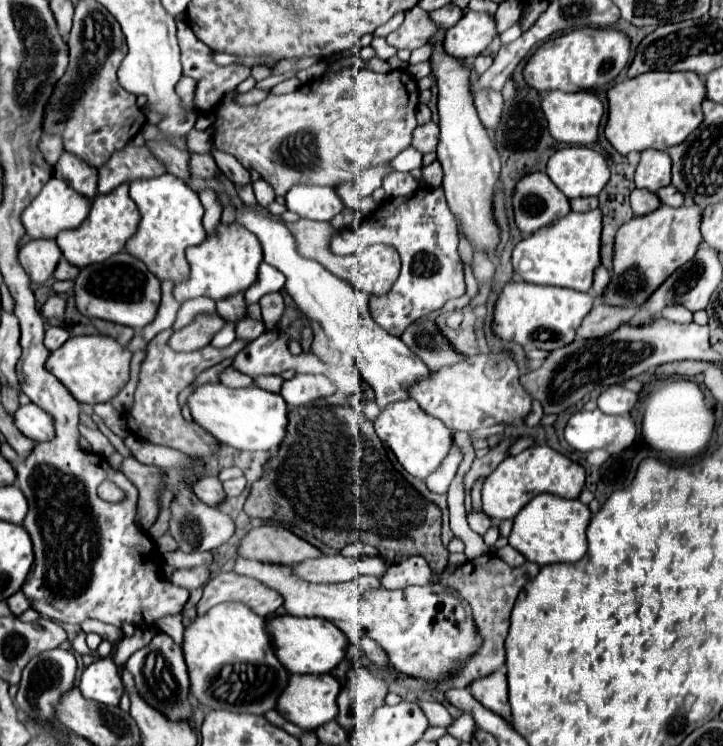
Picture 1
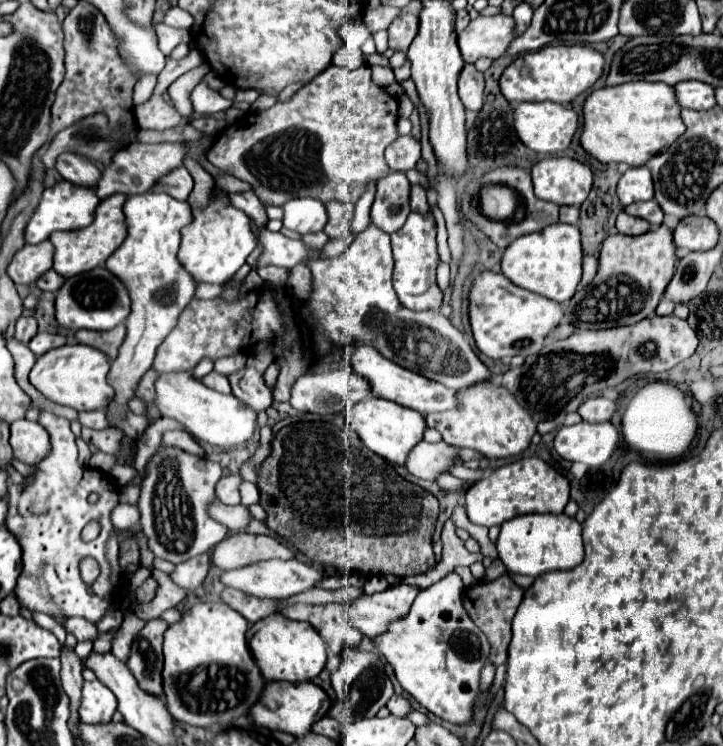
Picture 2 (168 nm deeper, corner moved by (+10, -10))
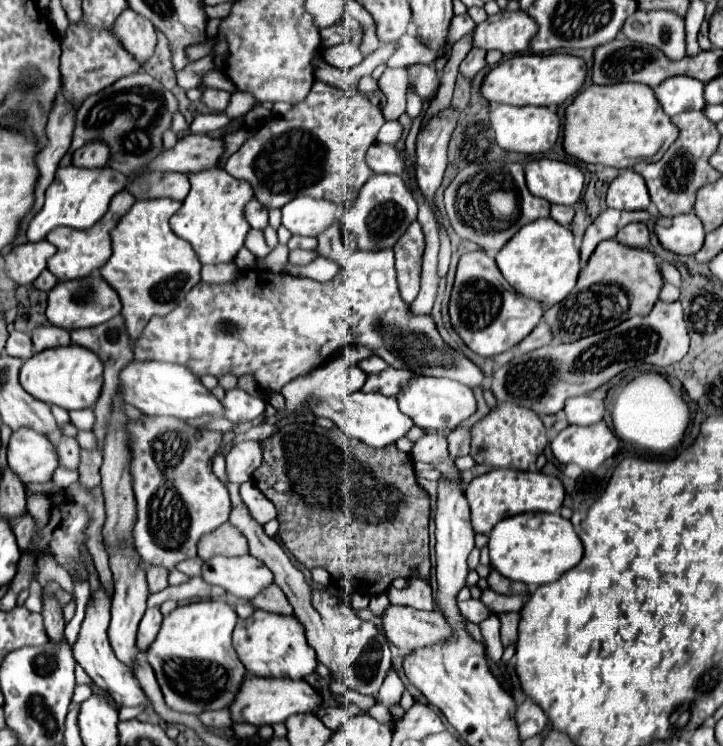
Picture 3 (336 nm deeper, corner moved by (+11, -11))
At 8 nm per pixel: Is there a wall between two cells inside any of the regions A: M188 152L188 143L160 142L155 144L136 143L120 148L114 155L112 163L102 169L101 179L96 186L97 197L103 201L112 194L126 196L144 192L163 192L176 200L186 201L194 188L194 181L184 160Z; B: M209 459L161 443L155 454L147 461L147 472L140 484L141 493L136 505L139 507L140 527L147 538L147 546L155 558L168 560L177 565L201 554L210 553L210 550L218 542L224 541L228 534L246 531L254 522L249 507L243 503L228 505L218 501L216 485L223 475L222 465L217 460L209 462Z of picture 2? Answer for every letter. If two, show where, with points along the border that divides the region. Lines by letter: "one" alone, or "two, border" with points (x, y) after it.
A: two, border (183, 165), (166, 172), (150, 188), (151, 190)
B: two, border (217, 501), (213, 502), (207, 511), (230, 532)

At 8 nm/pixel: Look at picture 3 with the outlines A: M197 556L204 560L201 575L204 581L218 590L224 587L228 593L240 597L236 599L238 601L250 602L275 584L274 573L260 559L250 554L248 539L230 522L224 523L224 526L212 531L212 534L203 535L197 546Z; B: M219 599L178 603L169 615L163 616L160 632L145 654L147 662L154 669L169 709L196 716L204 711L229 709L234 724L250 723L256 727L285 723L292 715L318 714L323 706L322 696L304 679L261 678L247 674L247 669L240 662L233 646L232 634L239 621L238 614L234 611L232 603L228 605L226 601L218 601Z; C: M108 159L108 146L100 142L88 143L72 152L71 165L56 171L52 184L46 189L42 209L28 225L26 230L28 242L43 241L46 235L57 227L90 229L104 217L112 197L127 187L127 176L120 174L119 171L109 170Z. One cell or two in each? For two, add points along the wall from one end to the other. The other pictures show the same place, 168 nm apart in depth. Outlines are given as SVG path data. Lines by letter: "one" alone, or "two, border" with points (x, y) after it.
A: two, border (249, 554), (234, 557), (215, 555), (204, 562)
B: two, border (247, 674), (243, 678), (238, 693), (229, 708)
C: two, border (71, 165), (79, 166), (83, 169), (99, 169), (106, 166)

